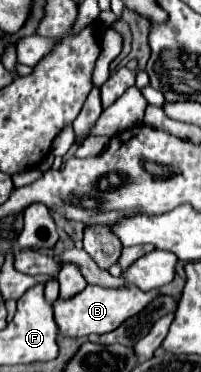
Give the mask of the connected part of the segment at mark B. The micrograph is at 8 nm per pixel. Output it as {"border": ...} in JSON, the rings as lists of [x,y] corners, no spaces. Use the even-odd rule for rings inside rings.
{"border":[[[88,284],[82,294],[76,294],[68,300],[56,298],[52,304],[54,320],[58,324],[58,330],[62,336],[88,336],[88,334],[106,334],[116,330],[126,318],[138,314],[142,308],[148,306],[150,300],[154,300],[160,292],[142,292],[136,286],[124,286],[124,288],[102,288]]]}

